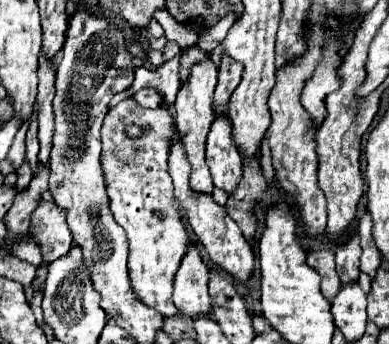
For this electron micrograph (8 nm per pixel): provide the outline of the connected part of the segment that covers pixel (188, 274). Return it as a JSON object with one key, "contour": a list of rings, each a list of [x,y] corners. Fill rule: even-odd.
{"contour":[[[188,244],[184,260],[174,276],[174,304],[188,316],[210,314],[212,310],[208,298],[208,266],[194,244]]]}

